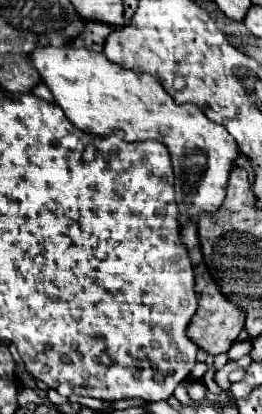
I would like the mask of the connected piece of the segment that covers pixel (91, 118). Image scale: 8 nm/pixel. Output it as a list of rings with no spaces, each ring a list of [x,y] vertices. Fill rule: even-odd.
[[[42,46],[26,58],[78,130],[94,136],[110,136],[112,130],[124,130],[126,142],[158,140],[168,146],[176,174],[180,224],[200,212],[214,212],[222,204],[228,172],[238,156],[236,142],[224,126],[208,120],[196,104],[176,104],[156,78],[148,74],[136,76],[94,50]]]

